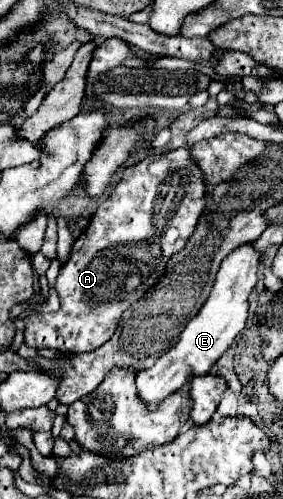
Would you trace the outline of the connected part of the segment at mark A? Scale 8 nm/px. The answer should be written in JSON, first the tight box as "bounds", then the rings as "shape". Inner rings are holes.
{"bounds":[25,143,207,353],"shape":[[[187,143],[171,153],[153,155],[133,167],[127,167],[111,197],[99,205],[87,229],[73,243],[73,253],[59,271],[55,289],[61,299],[61,309],[55,313],[29,313],[25,317],[27,345],[35,349],[59,349],[67,353],[85,353],[101,347],[115,333],[123,311],[127,311],[145,295],[145,291],[153,287],[155,281],[159,281],[167,259],[185,247],[187,239],[195,231],[197,219],[205,209],[205,195],[207,189],[203,185],[203,173],[191,159],[191,145]]]}

